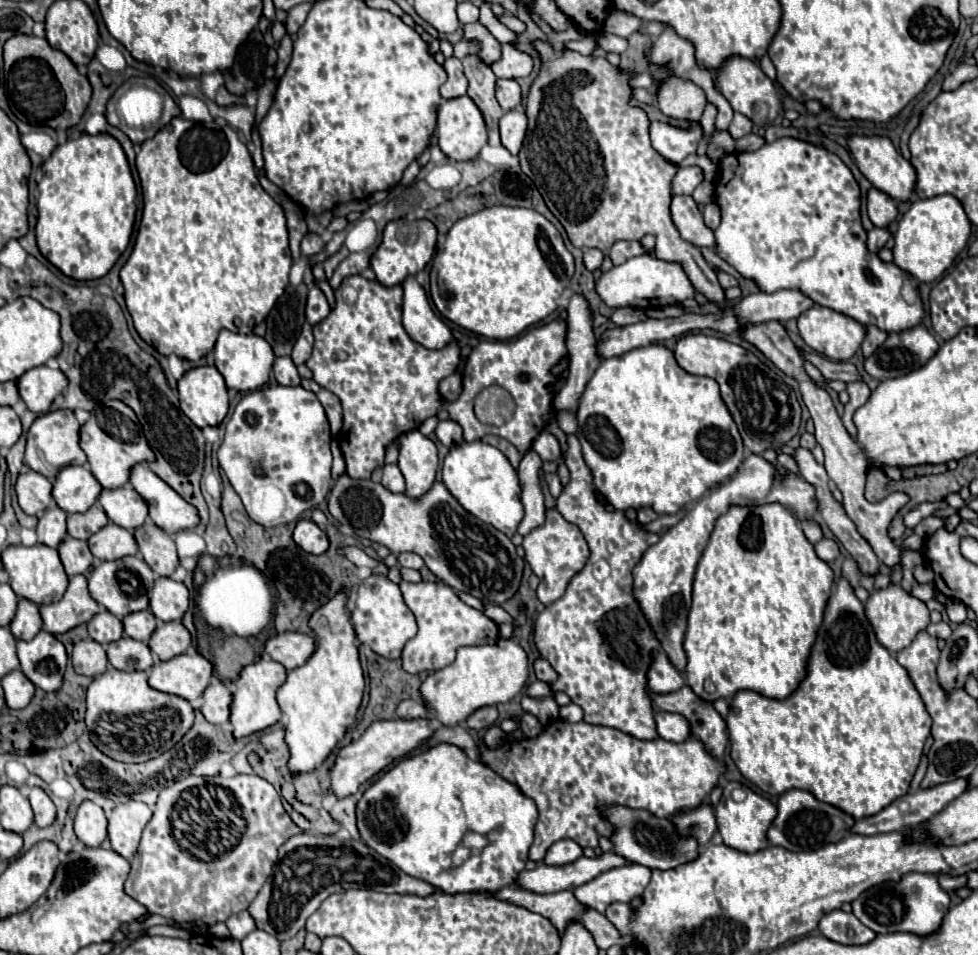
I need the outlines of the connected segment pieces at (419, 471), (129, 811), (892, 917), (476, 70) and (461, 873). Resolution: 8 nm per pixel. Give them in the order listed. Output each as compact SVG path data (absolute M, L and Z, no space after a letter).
M409 431L399 437L399 469L407 483L407 495L411 499L423 497L437 475L437 447L431 439L419 431Z
M127 801L117 805L109 815L109 841L113 851L131 859L137 851L141 831L151 819L151 809L141 801Z
M909 873L899 883L881 883L861 893L853 903L853 915L875 933L907 931L915 935L931 935L939 929L949 907L949 895L939 887L935 875Z
M467 55L463 59L463 67L465 67L465 77L469 79L469 93L467 95L473 99L473 103L483 113L487 133L489 133L489 145L499 145L499 127L497 127L497 123L503 115L503 109L499 107L499 103L495 99L495 81L497 81L497 77L493 75L489 65L479 61L477 55Z
M439 743L419 755L401 759L369 787L357 803L357 829L365 845L395 863L407 875L453 895L497 891L513 885L517 875L525 869L535 823L537 811L531 799L521 795L515 785L501 779L493 769L481 761L469 759L451 743Z

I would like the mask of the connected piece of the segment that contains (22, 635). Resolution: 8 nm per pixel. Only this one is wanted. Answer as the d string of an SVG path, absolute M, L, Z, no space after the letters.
M19 599L17 613L15 613L9 629L17 639L31 641L31 637L35 637L35 633L39 633L43 629L39 607L27 599Z

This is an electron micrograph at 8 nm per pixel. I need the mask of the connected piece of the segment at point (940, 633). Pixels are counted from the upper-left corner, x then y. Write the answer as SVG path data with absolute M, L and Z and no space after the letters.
M941 621L941 623L931 623L931 625L927 627L927 633L929 633L931 637L935 637L935 639L947 639L947 637L951 635L951 627L949 627L945 621Z

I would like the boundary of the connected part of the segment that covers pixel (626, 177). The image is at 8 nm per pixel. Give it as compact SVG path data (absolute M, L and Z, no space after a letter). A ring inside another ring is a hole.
M535 41L535 47L541 53L543 69L533 81L527 97L525 113L529 119L529 129L519 151L519 161L523 173L537 185L549 211L565 227L569 241L579 249L595 247L607 253L619 239L639 241L647 233L651 233L655 235L659 247L659 251L655 249L655 255L663 257L663 261L679 261L679 265L687 269L687 277L691 277L691 285L695 285L697 293L703 293L715 305L723 305L727 297L725 289L719 285L717 273L713 271L713 267L709 267L699 247L679 237L679 231L671 221L671 177L675 177L677 165L661 157L651 147L649 119L645 111L629 107L629 73L621 73L617 67L607 63L605 57L581 55L575 51L557 51L543 41ZM561 99L569 99L571 105L561 105Z

